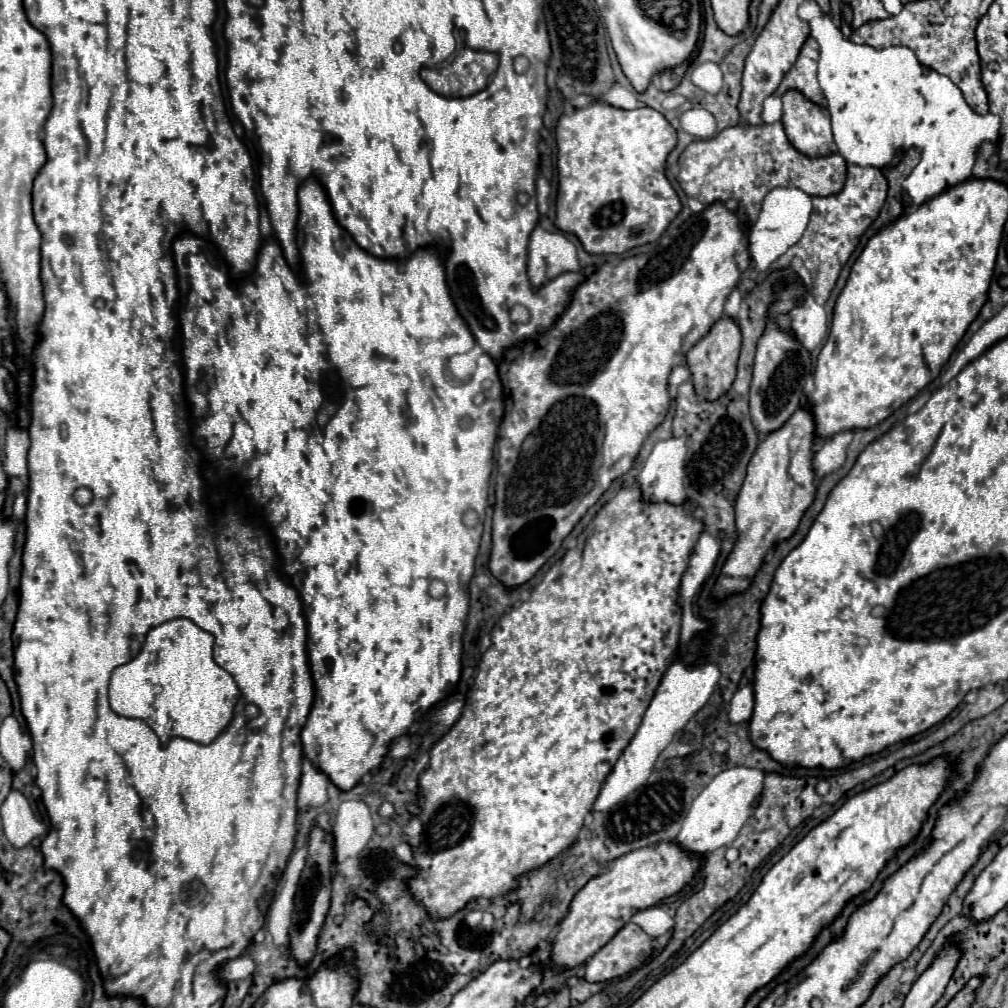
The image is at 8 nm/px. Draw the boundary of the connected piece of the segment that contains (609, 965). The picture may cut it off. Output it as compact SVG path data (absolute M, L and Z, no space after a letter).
M625 924L585 962L585 980L607 982L637 970L653 952L651 942L651 936L647 936L637 924Z

